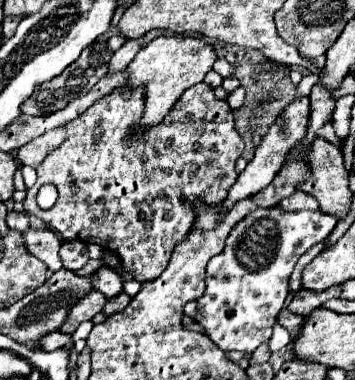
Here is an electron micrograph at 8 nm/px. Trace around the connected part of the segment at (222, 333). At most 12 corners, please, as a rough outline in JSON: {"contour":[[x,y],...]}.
{"contour":[[255,209],[209,261],[209,339],[253,353],[271,337],[297,259],[337,219]]}

